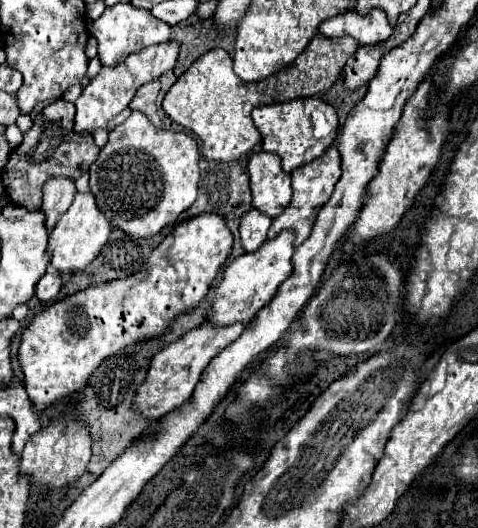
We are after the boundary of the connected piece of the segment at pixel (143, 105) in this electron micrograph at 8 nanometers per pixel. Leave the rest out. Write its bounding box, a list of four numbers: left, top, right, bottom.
[129,80,161,128]

